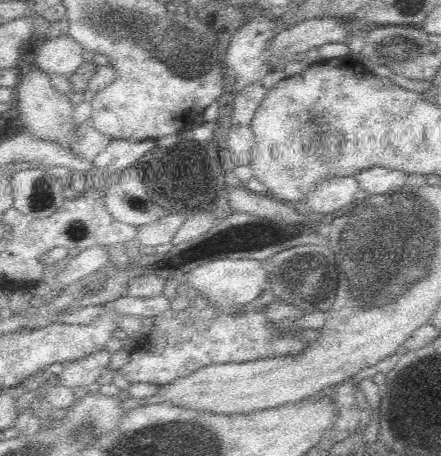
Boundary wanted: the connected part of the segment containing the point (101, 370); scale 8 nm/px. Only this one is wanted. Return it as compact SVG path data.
M92 352L86 357L69 361L66 363L66 369L62 373L63 385L70 385L70 387L76 387L76 385L82 385L82 387L92 388L92 381L98 382L101 375L110 370L108 364L110 363L111 354L107 352L96 353Z

